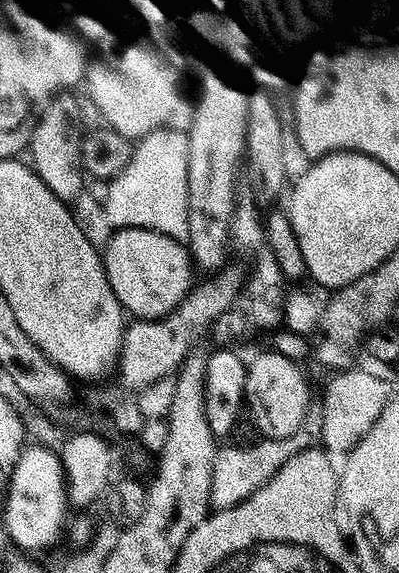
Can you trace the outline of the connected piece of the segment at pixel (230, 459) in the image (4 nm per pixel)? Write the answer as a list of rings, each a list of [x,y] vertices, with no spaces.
[[[310,414],[305,418],[305,427],[295,430],[282,440],[262,439],[261,444],[254,448],[245,448],[240,452],[237,448],[229,448],[226,452],[218,451],[213,458],[213,485],[209,491],[209,498],[214,509],[233,508],[236,504],[246,500],[252,492],[258,492],[267,481],[278,472],[292,456],[306,451],[310,447],[309,440],[317,440],[319,420],[316,415]]]

